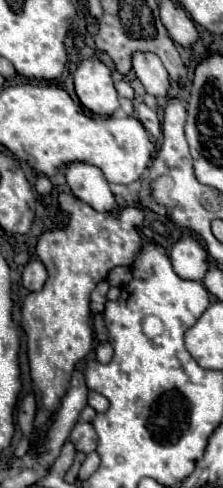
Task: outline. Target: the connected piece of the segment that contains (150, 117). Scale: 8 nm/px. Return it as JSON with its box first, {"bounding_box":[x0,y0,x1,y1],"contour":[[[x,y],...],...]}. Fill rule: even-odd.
{"bounding_box":[135,103,161,139],"contour":[[[141,103],[141,105],[135,109],[135,117],[143,123],[145,131],[147,131],[151,137],[155,137],[155,139],[161,137],[161,123],[159,123],[159,117],[157,117],[157,113],[155,113],[153,109],[149,109],[145,103]]]}

